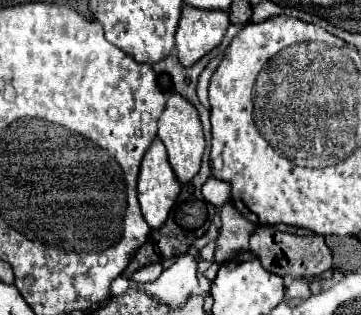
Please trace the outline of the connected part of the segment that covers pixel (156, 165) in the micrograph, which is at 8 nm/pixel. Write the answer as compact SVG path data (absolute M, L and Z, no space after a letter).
M155 137L141 161L141 171L137 179L139 203L149 227L157 229L165 223L179 195L179 189L181 185L167 161L165 145L159 137Z

